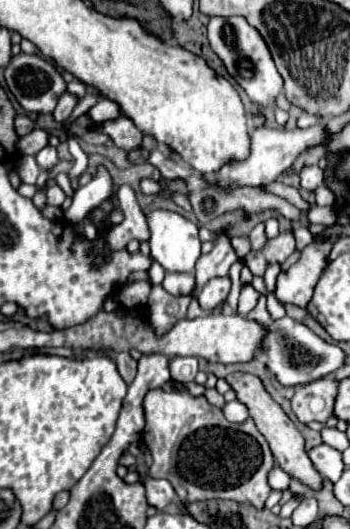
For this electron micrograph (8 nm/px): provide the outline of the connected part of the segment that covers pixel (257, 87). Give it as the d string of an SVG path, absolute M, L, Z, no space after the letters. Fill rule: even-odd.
M213 16L207 30L213 52L221 58L221 62L225 64L227 72L235 78L235 82L247 92L249 100L261 110L275 106L275 100L283 90L283 78L275 68L275 62L263 36L243 16L229 16L229 18Z

